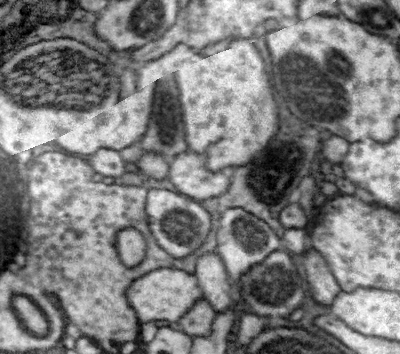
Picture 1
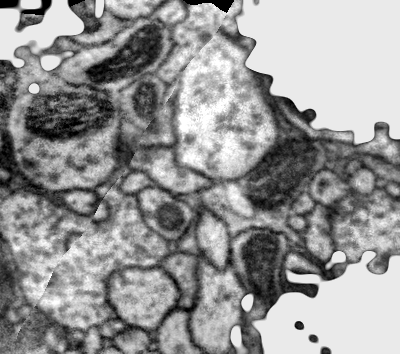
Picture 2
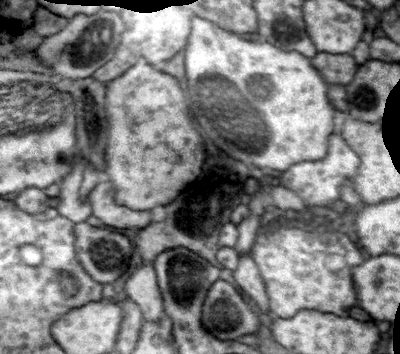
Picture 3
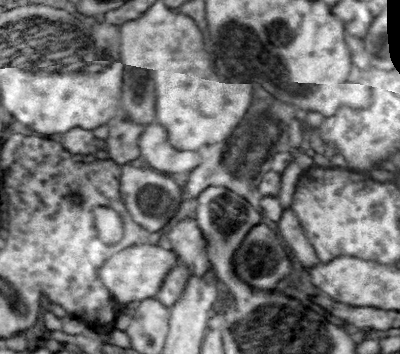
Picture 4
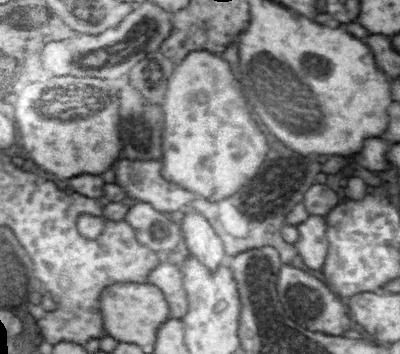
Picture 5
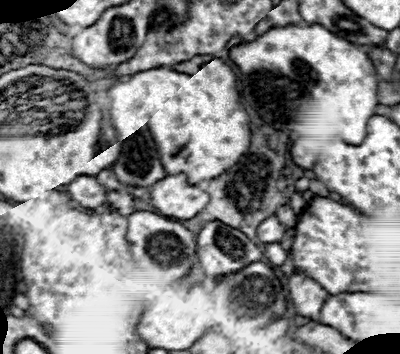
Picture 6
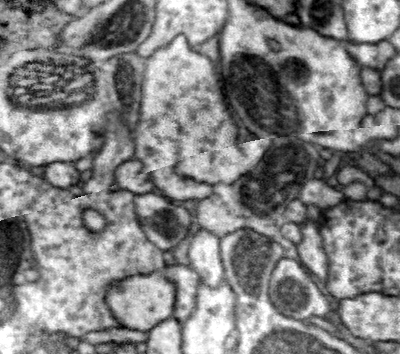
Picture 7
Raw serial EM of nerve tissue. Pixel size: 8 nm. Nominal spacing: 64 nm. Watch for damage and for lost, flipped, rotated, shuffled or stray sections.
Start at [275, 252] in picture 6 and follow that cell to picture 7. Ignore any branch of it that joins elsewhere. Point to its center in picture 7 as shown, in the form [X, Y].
[292, 231]

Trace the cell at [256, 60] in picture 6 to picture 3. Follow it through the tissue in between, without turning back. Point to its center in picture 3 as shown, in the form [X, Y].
[268, 108]

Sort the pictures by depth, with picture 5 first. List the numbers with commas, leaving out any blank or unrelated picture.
5, 2, 7, 3, 4, 1, 6

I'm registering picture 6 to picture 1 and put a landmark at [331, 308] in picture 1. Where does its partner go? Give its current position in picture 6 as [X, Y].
[319, 313]

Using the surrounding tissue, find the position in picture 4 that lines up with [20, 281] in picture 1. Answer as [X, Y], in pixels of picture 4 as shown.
[0, 262]

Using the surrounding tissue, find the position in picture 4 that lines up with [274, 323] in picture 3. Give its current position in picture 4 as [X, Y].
[315, 269]

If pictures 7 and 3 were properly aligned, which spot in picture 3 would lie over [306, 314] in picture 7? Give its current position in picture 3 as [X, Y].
[245, 336]

